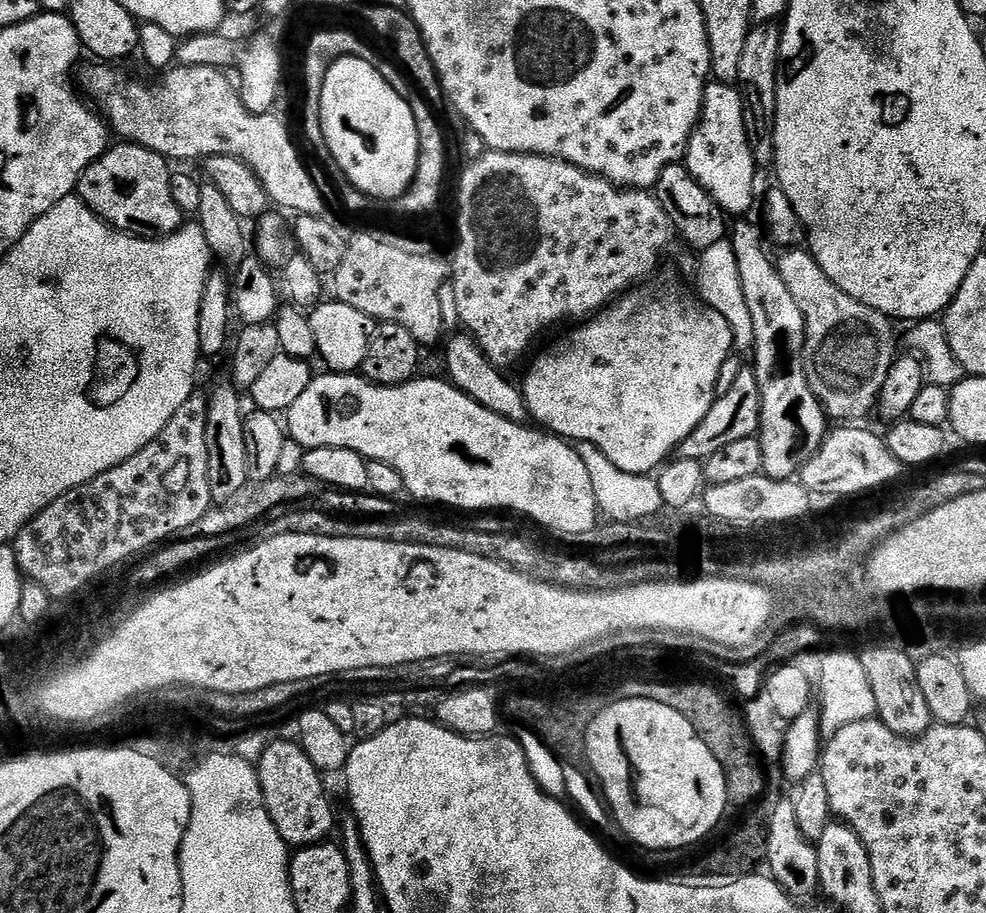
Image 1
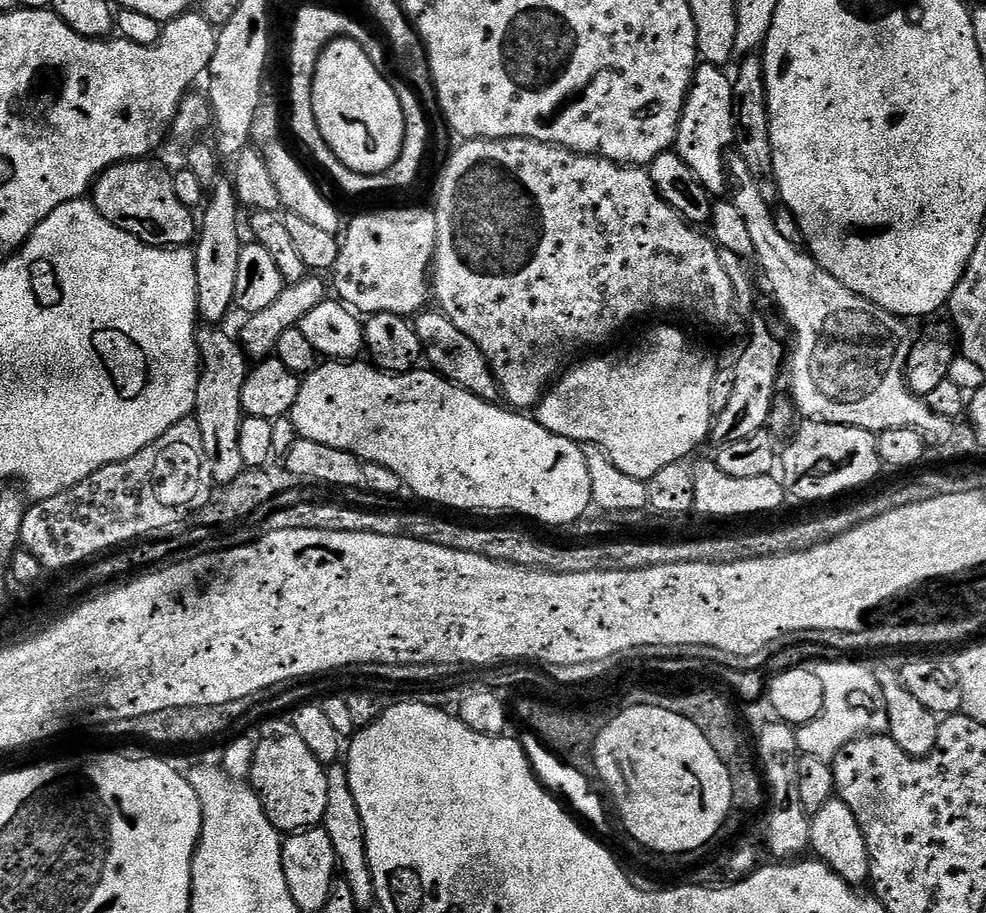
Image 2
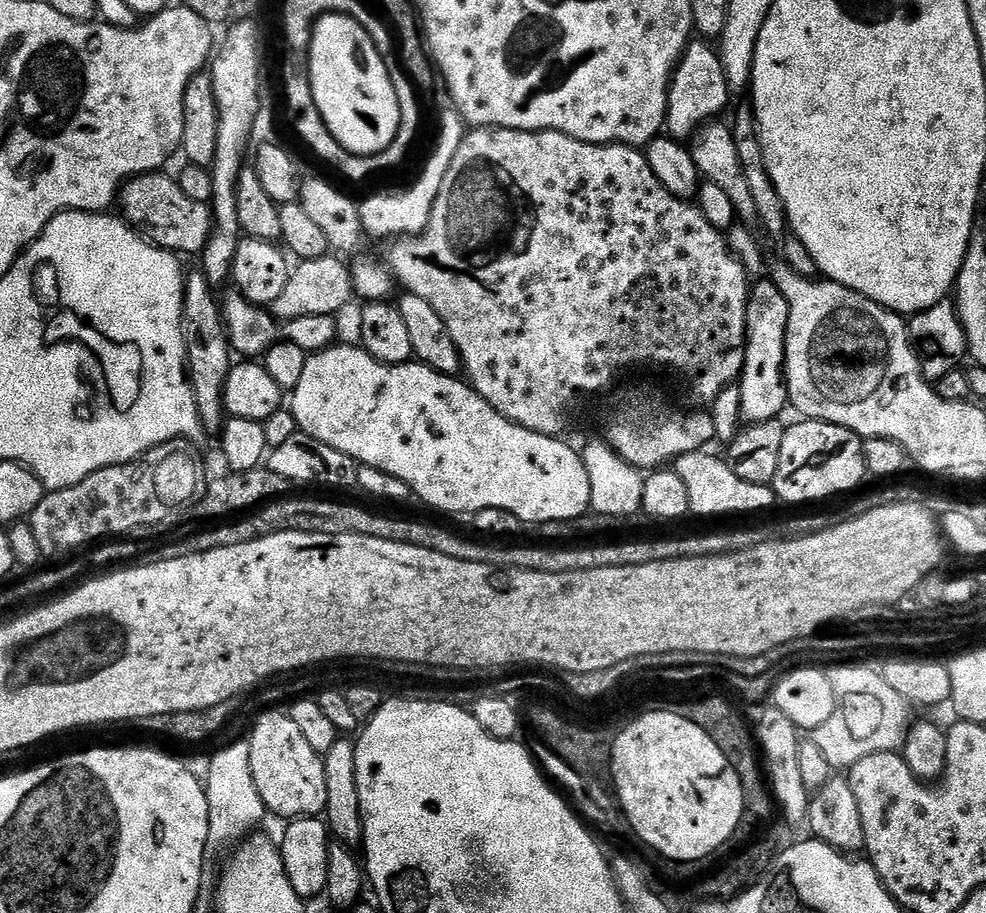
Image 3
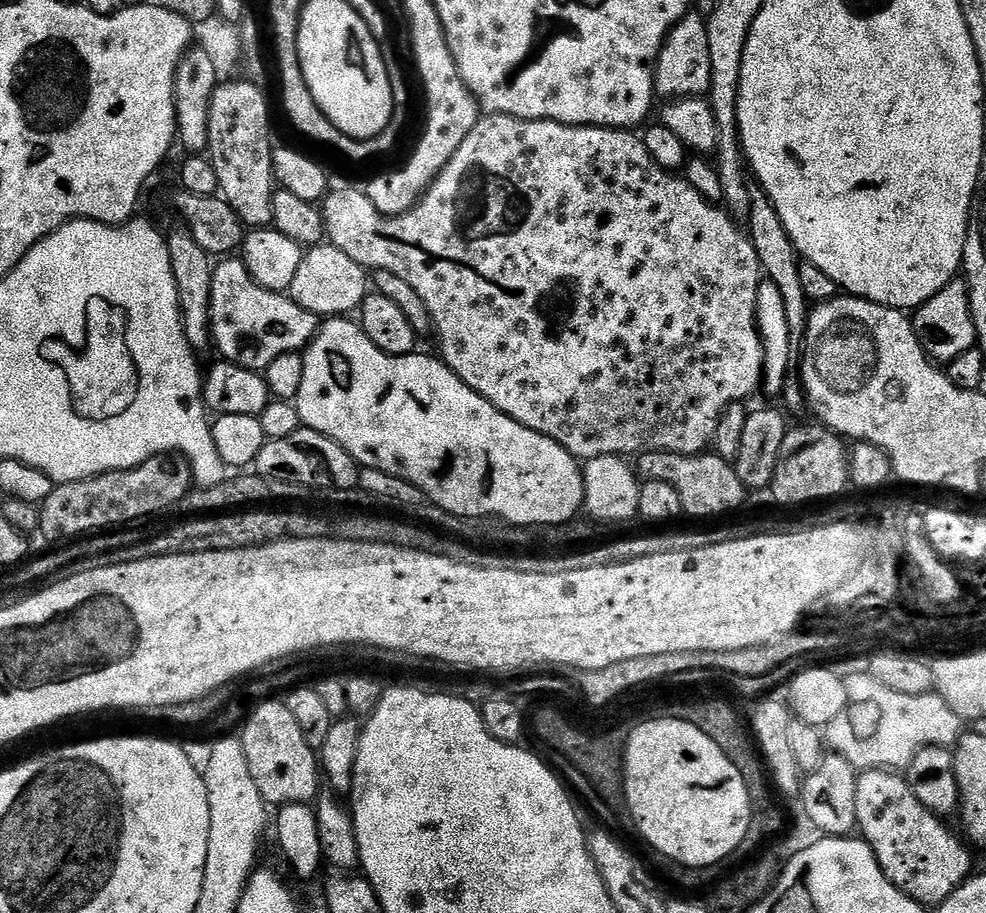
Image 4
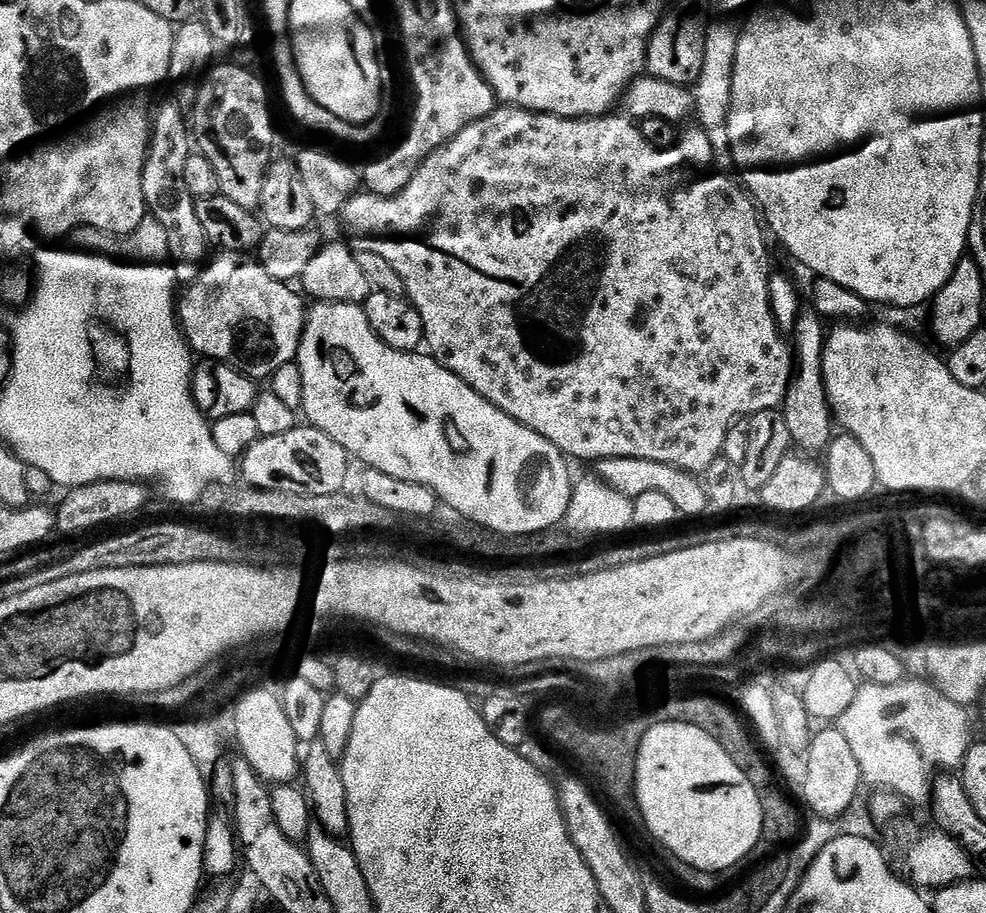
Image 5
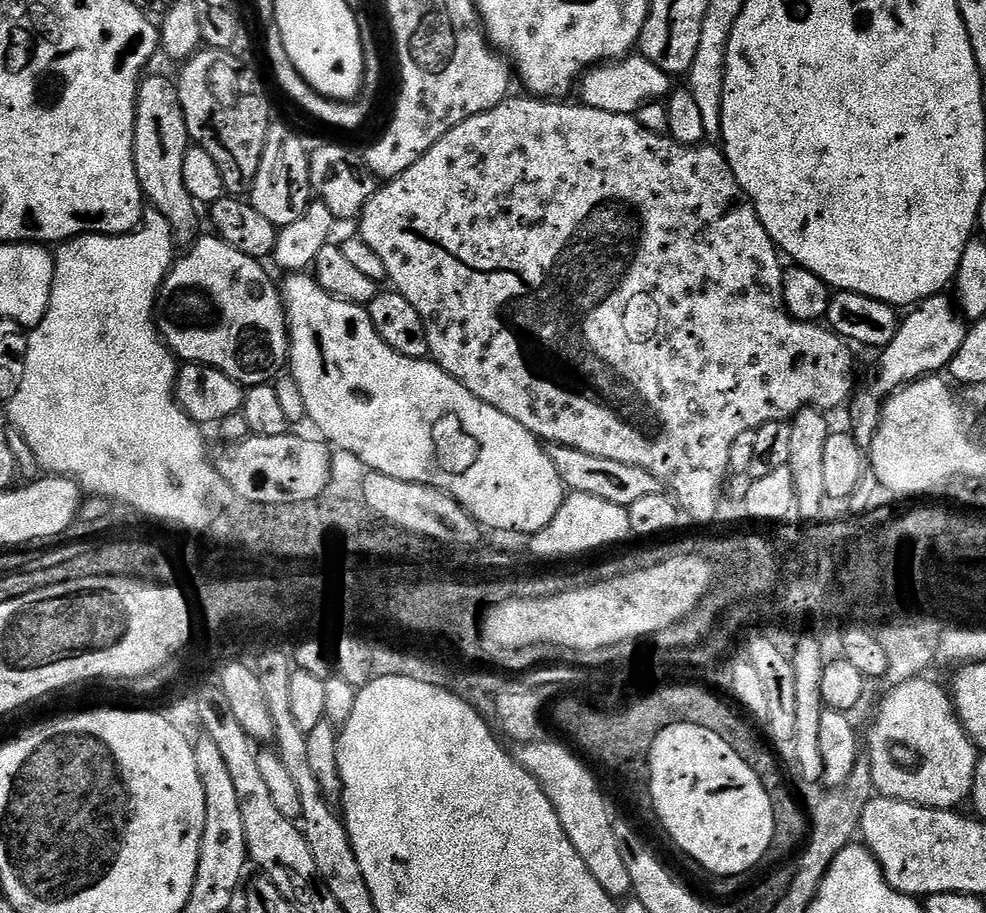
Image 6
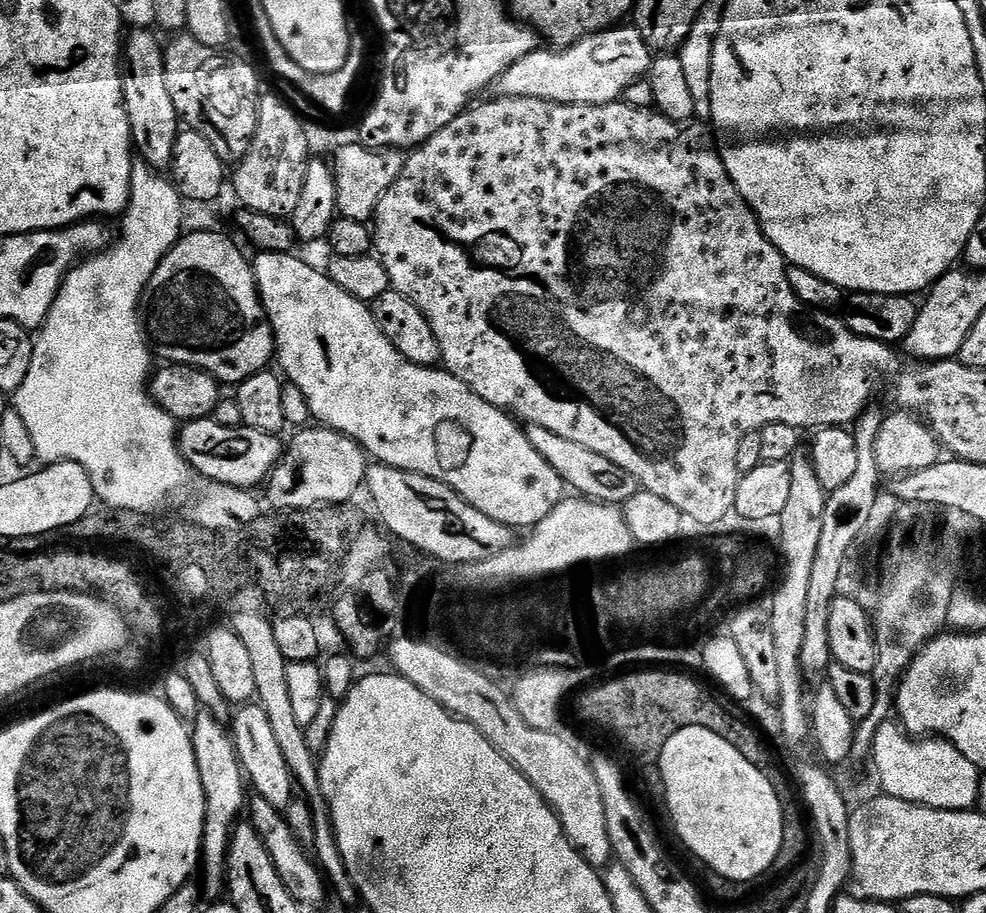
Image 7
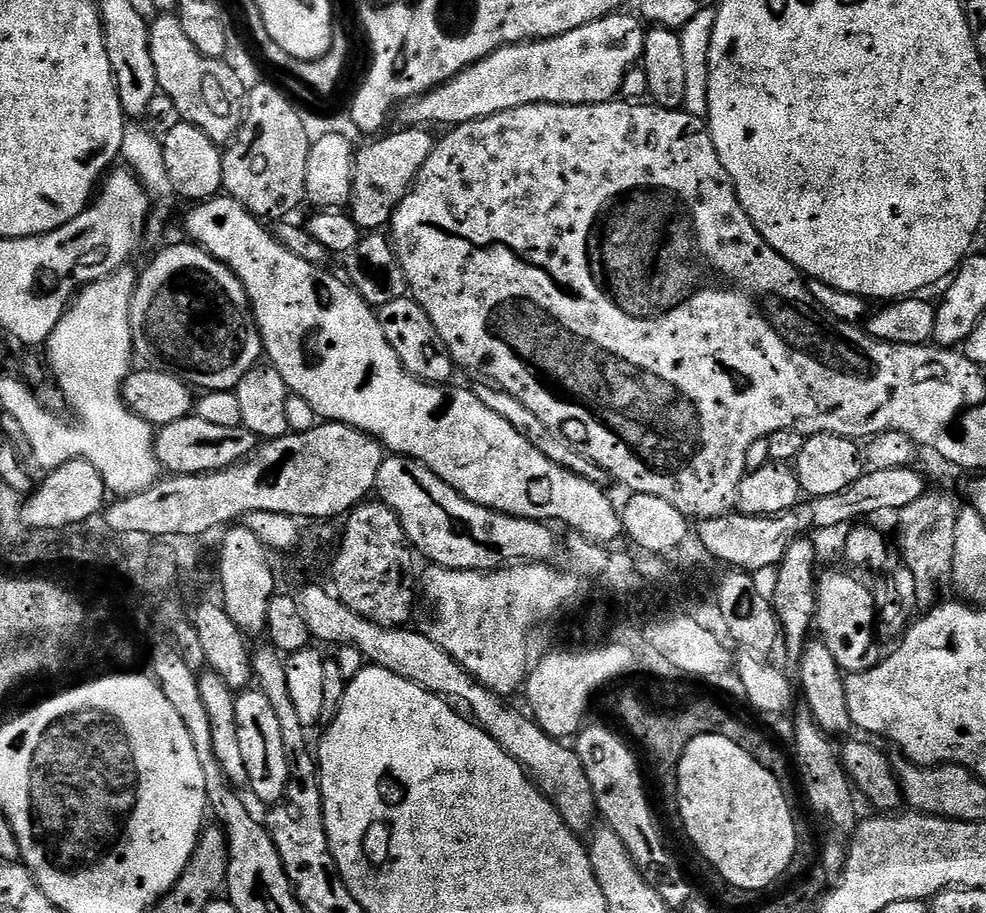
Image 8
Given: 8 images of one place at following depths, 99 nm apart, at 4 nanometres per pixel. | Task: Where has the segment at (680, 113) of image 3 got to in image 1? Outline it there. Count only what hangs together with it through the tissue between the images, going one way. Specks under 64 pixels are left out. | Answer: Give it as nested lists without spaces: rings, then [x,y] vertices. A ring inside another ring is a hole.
[[[712,82],[705,87],[700,123],[688,143],[686,167],[688,173],[714,198],[714,202],[732,218],[749,215],[756,200],[758,165],[750,150],[744,121],[744,98],[735,83]]]

